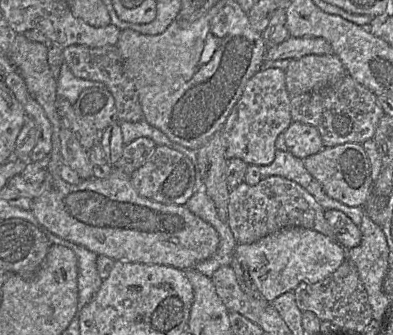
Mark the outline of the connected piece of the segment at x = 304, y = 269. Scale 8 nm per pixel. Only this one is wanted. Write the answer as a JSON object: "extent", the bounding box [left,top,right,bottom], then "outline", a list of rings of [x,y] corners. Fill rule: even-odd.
{"extent":[235,226,346,301],"outline":[[[286,226],[250,244],[238,244],[235,257],[247,267],[249,275],[258,291],[268,301],[288,291],[293,291],[299,283],[316,283],[333,273],[346,259],[346,249],[335,238],[329,238],[312,229],[300,226]]]}

